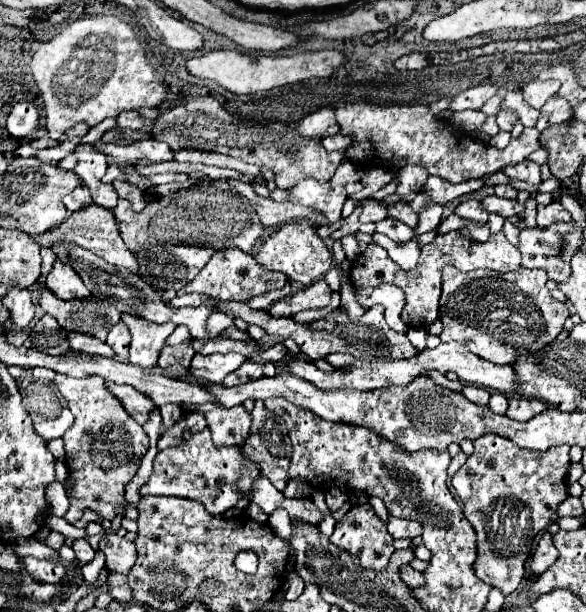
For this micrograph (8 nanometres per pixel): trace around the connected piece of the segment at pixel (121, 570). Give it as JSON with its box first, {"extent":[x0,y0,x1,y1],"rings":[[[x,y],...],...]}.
{"extent":[99,534,137,574],"rings":[[[109,534],[99,542],[99,550],[105,554],[107,558],[107,568],[109,572],[117,572],[117,574],[127,574],[137,558],[135,552],[135,544],[119,538],[117,534]]]}

